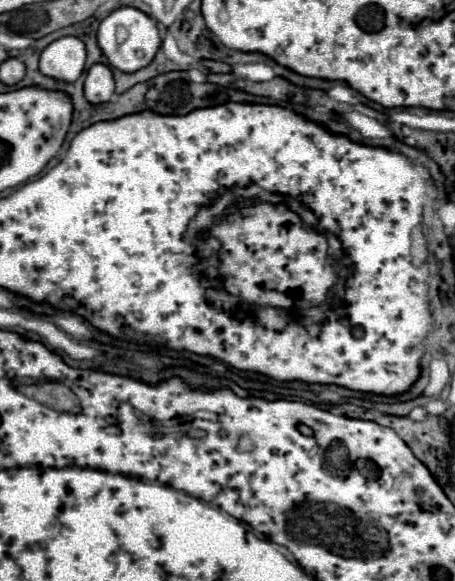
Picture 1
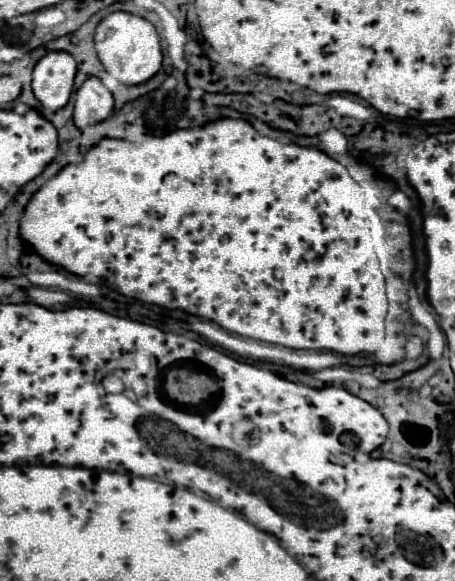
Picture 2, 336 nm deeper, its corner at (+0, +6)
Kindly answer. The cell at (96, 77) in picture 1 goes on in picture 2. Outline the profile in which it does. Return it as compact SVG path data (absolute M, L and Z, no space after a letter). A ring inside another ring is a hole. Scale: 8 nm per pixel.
M89 76L75 92L75 124L79 128L105 120L113 110L113 94L97 76Z

